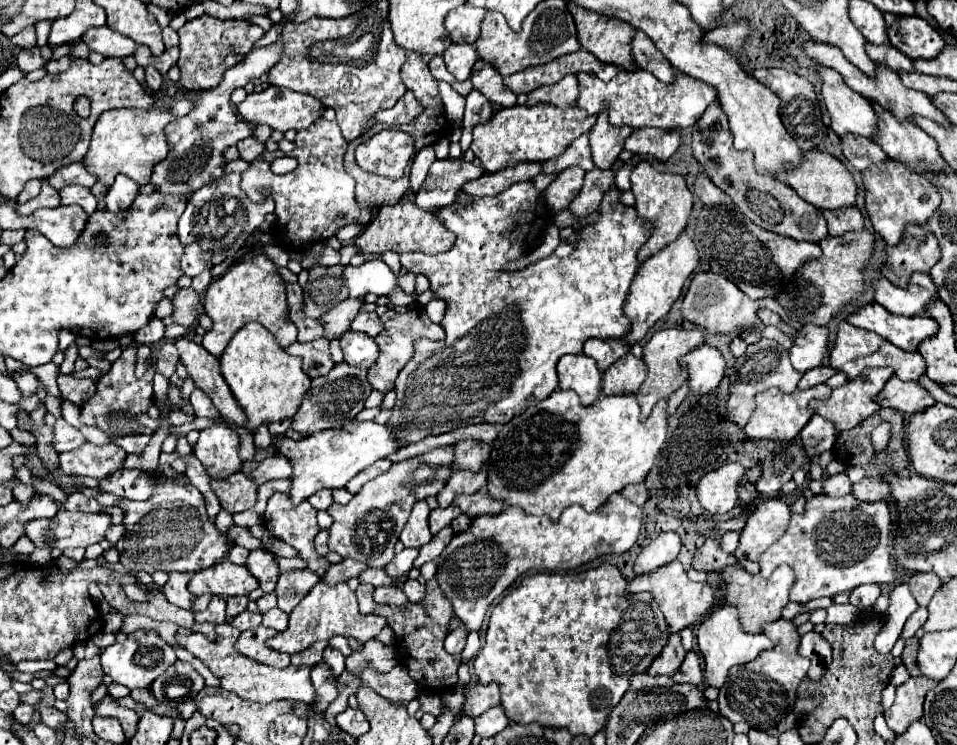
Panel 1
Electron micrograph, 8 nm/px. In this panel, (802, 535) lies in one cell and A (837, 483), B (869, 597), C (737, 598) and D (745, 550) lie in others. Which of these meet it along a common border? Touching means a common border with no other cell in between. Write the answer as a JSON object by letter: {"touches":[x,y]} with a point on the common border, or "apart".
{"A":{"touches":[836,495]},"B":{"touches":[866,584]},"C":{"touches":[791,569]},"D":{"touches":[773,543]}}

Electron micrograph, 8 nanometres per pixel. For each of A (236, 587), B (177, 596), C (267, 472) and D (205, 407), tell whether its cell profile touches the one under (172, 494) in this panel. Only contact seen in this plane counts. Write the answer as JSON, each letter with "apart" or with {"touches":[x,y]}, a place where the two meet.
{"A":{"touches":[205,567]},"B":{"touches":[180,570]},"C":"apart","D":"apart"}

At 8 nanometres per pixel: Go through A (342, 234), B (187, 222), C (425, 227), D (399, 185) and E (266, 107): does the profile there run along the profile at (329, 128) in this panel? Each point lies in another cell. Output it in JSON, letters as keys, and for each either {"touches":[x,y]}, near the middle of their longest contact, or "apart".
{"A":{"touches":[350,223]},"B":{"touches":[274,203]},"C":{"touches":[370,221]},"D":{"touches":[343,164]},"E":{"touches":[310,125]}}

